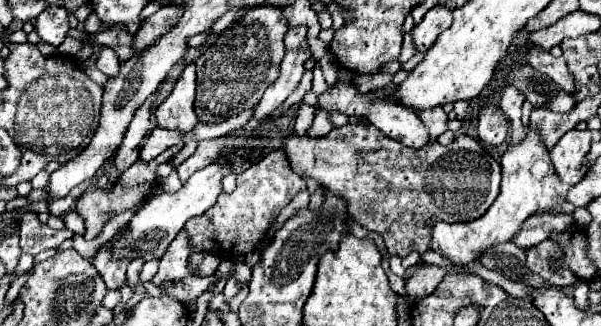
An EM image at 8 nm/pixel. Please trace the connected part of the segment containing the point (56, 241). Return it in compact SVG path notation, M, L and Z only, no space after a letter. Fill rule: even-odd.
M26 213L22 217L20 231L18 231L20 247L28 255L36 255L36 253L40 253L44 249L56 249L56 247L60 247L62 241L70 239L72 235L74 233L68 231L68 229L62 229L62 231L50 229L48 225L40 223L34 213Z

